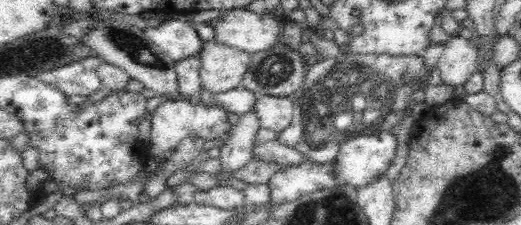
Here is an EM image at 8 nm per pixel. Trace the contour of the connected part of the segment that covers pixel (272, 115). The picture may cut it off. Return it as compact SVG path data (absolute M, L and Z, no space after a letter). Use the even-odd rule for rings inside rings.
M261 94L253 107L259 117L261 127L275 131L276 134L288 127L292 121L294 102L291 96L278 97Z

